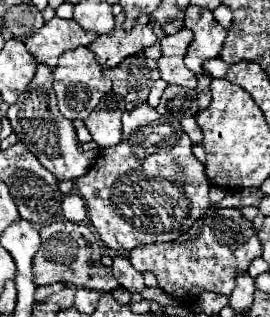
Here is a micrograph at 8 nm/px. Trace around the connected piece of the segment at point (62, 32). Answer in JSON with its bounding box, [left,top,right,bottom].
[26,17,96,67]

